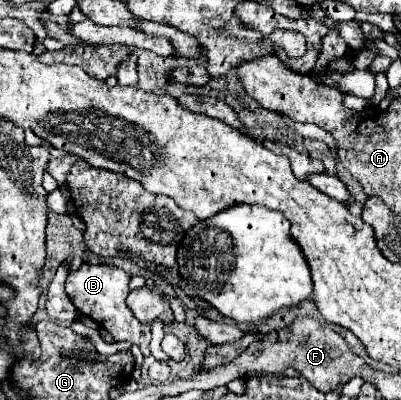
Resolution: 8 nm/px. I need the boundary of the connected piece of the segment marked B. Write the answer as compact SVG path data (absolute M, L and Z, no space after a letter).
M107 264L102 265L81 265L75 273L71 271L65 283L65 291L69 295L69 299L73 301L73 305L77 307L77 311L81 311L83 315L91 317L93 321L97 321L103 329L107 329L115 341L131 341L137 343L141 347L141 353L145 357L149 357L149 341L151 341L151 327L147 323L141 323L139 319L133 317L131 309L125 305L125 299L129 294L128 274L116 266Z

